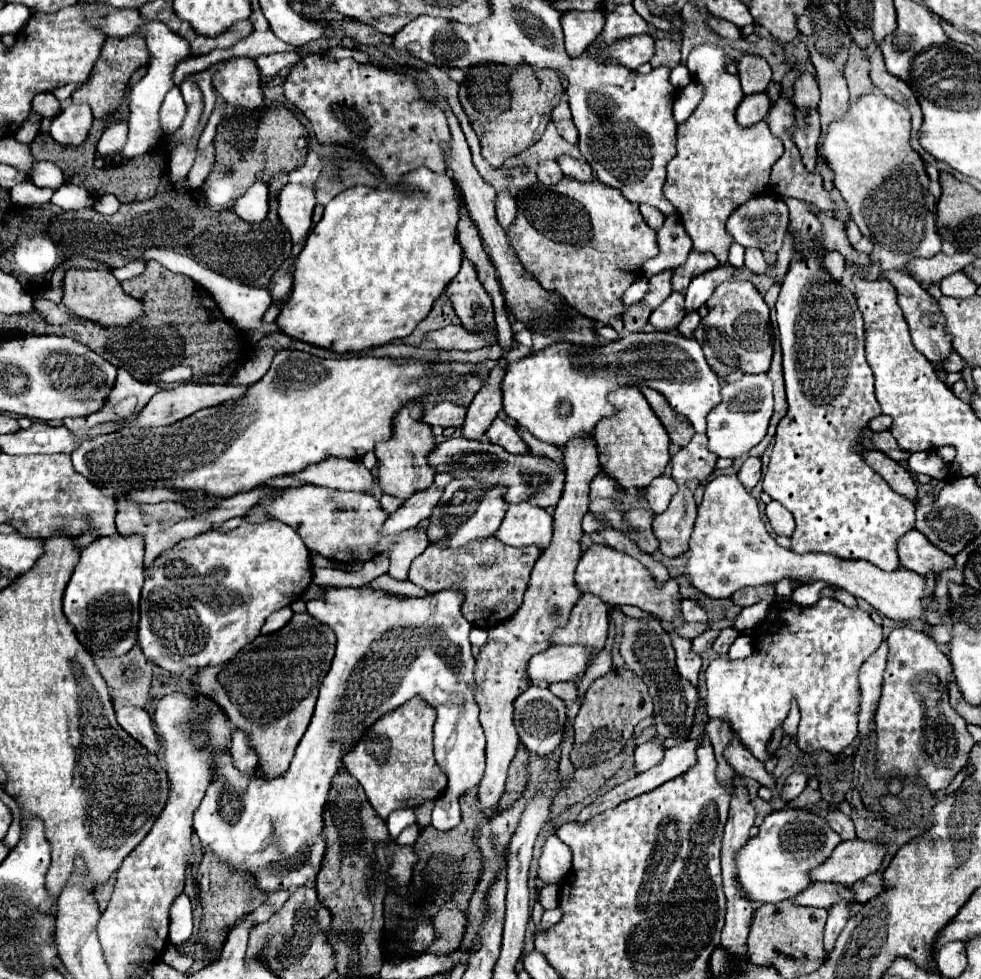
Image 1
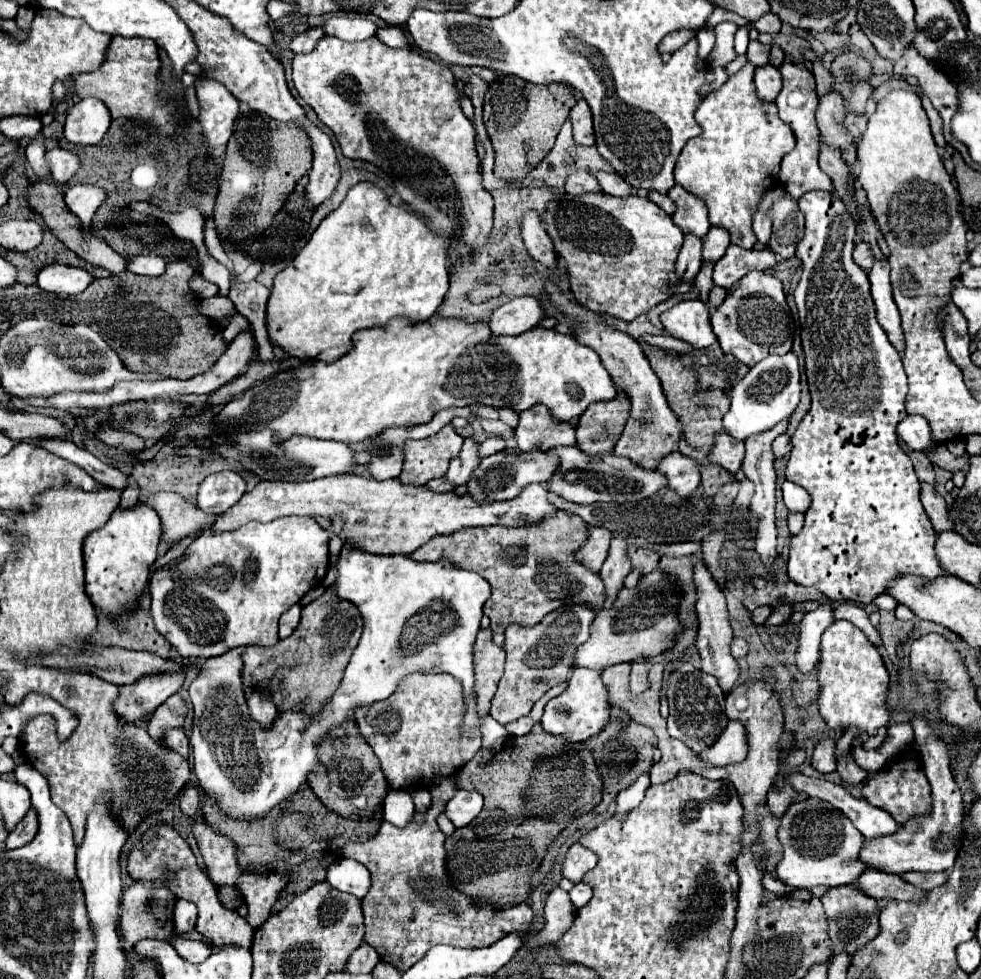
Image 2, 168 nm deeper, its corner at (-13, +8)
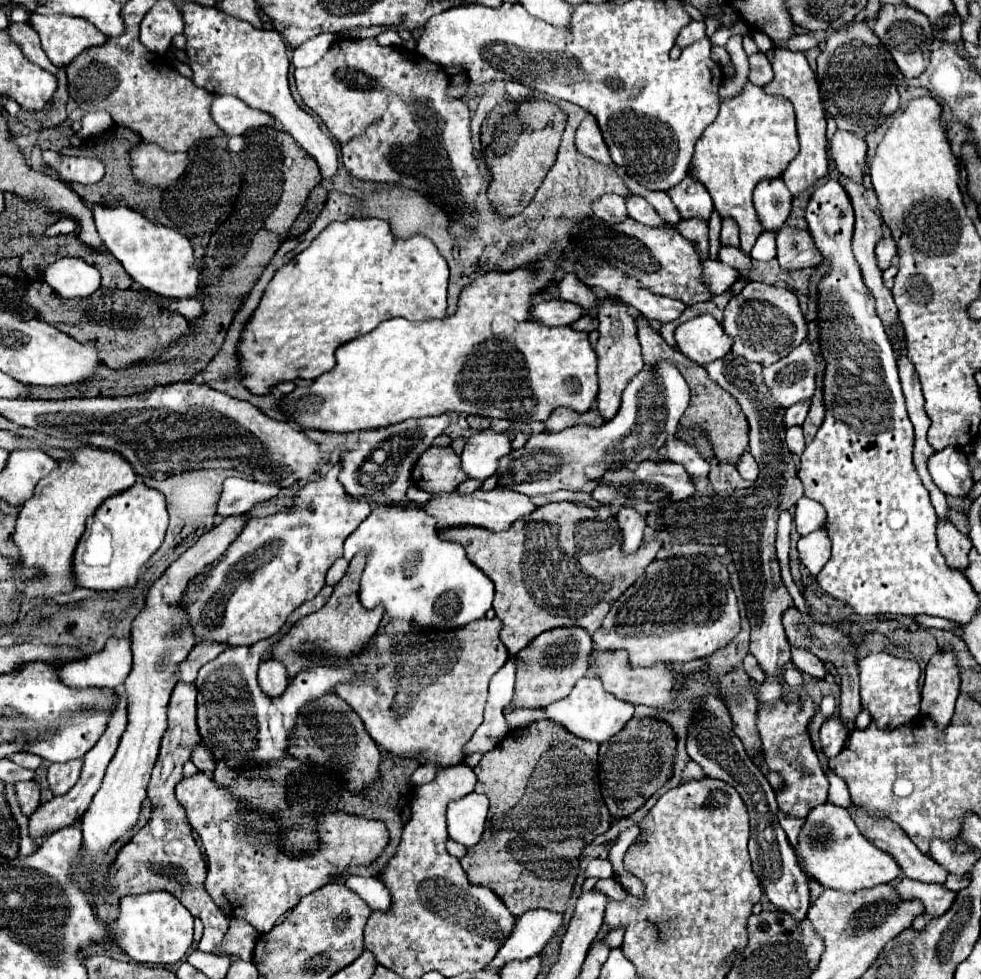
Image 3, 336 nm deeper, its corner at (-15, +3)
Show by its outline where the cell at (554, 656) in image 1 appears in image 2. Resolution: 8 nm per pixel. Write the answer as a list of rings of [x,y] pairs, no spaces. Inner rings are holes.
[[[655,569],[639,579],[633,589],[623,587],[613,603],[613,609],[601,609],[591,623],[591,637],[577,649],[575,667],[605,669],[617,663],[643,661],[673,649],[677,635],[683,633],[679,613],[679,589],[675,577]]]

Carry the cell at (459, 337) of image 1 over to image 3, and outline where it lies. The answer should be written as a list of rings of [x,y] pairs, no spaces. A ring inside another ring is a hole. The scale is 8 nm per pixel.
[[[545,300],[539,304],[533,304],[529,310],[531,320],[541,322],[545,326],[569,326],[573,324],[581,314],[581,306],[565,302],[565,300]]]

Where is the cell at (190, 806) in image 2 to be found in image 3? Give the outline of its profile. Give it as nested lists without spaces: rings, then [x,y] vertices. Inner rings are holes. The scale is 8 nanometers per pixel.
[[[203,774],[183,778],[175,792],[207,854],[205,890],[225,916],[243,916],[261,934],[269,932],[279,916],[297,906],[303,896],[325,886],[331,876],[337,876],[351,864],[371,864],[389,842],[387,828],[381,822],[335,812],[319,818],[319,852],[289,858],[277,846],[275,822],[265,814],[239,806],[235,798],[211,778]]]

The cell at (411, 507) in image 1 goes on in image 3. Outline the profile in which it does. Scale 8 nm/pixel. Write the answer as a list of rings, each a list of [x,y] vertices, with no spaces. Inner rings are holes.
[[[493,428],[471,436],[461,454],[461,468],[473,480],[485,480],[493,476],[497,460],[511,452],[511,440],[507,432],[495,432]]]

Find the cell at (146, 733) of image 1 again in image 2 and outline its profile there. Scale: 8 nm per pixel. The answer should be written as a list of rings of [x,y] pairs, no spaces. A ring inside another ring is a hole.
[[[167,729],[165,731],[165,743],[169,745],[169,749],[189,757],[189,739],[183,733],[183,729]]]

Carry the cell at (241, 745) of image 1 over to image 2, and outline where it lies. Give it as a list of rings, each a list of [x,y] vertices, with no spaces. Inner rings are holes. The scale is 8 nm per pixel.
[[[253,691],[247,699],[247,705],[249,705],[253,719],[259,721],[263,727],[269,727],[273,719],[277,717],[277,707],[273,705],[273,701],[269,701],[269,693]]]

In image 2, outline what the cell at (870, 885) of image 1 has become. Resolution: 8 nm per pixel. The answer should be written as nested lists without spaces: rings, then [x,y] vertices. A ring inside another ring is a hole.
[[[903,873],[903,879],[919,889],[935,889],[949,879],[949,873]]]

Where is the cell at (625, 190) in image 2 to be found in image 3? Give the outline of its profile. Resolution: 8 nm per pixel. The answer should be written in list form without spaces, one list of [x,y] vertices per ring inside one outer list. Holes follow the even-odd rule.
[[[629,194],[625,198],[625,206],[627,206],[627,214],[637,220],[637,222],[643,222],[647,226],[659,226],[659,224],[665,224],[665,220],[661,220],[657,214],[655,214],[655,208],[645,202],[643,198],[635,196],[635,194]]]

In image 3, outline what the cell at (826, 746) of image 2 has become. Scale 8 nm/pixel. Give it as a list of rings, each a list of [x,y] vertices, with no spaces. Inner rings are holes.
[[[829,718],[819,732],[819,740],[821,740],[821,748],[827,760],[835,758],[845,744],[845,736],[847,736],[847,728],[843,726],[843,722],[839,718]]]

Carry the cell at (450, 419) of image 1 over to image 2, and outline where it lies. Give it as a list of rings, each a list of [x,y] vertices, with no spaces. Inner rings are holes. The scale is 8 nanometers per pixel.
[[[445,409],[441,413],[435,413],[435,417],[429,423],[411,425],[409,429],[385,429],[381,437],[373,437],[367,451],[371,453],[371,459],[367,461],[367,471],[373,479],[383,481],[391,477],[399,477],[403,469],[403,447],[407,439],[425,439],[433,433],[439,433],[443,425],[451,423],[453,417],[469,417],[471,409]]]

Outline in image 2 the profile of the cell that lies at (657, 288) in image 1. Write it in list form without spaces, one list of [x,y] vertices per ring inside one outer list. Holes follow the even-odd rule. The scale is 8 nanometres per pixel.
[[[685,237],[685,243],[677,259],[677,275],[683,281],[689,281],[701,269],[701,245],[703,241],[699,237]]]

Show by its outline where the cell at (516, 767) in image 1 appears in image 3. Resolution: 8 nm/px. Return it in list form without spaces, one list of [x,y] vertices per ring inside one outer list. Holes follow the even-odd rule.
[[[539,720],[527,728],[519,728],[519,730],[511,730],[505,740],[501,740],[495,750],[483,754],[483,758],[479,760],[479,764],[473,768],[473,772],[477,774],[477,786],[475,786],[475,792],[481,792],[489,798],[491,806],[489,806],[489,816],[487,816],[487,824],[485,824],[485,830],[483,830],[483,836],[481,840],[467,848],[465,856],[459,860],[465,874],[467,874],[467,880],[473,884],[473,886],[487,886],[491,888],[507,906],[507,910],[515,916],[521,916],[529,910],[537,910],[537,908],[543,908],[543,910],[555,910],[555,912],[563,912],[565,910],[565,904],[567,904],[567,898],[571,894],[571,888],[573,888],[573,872],[577,876],[577,870],[579,870],[579,854],[583,850],[585,844],[589,844],[595,836],[607,832],[613,816],[607,812],[607,806],[601,798],[601,786],[599,786],[599,776],[597,776],[597,748],[599,744],[595,742],[587,742],[587,740],[581,740],[581,738],[573,738],[573,734],[569,734],[567,730],[563,730],[563,726],[555,726],[555,722],[547,722],[547,720]]]

